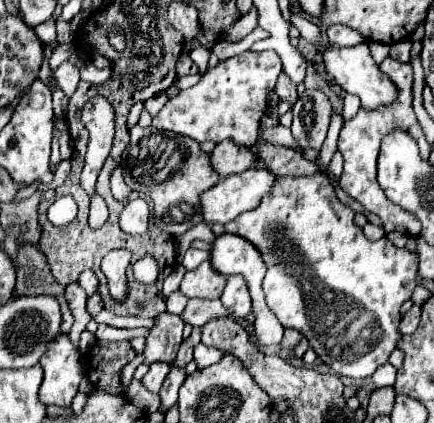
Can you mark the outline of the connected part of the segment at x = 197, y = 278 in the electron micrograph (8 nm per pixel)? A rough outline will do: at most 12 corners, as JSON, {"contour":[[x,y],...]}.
{"contour":[[207,259],[185,273],[181,293],[219,299],[227,277]]}

